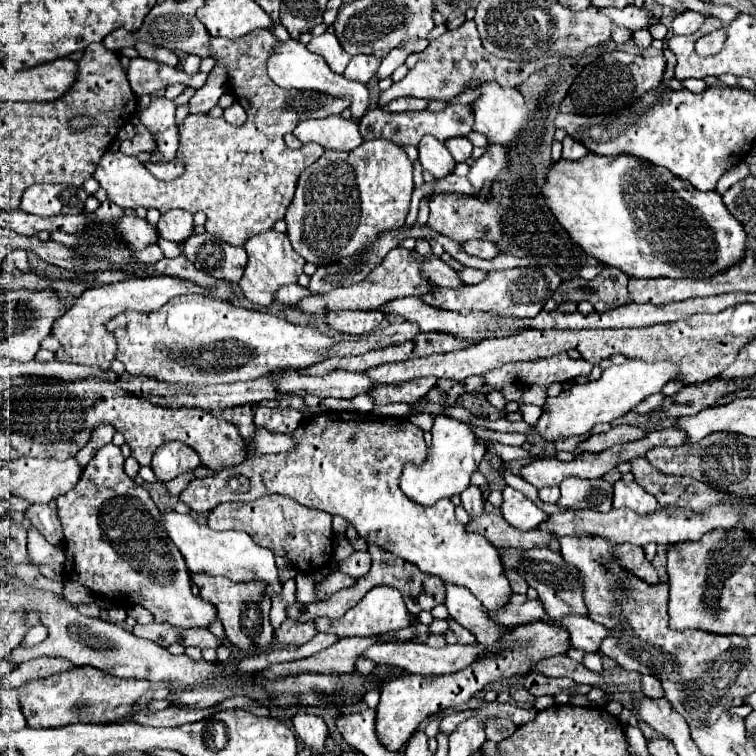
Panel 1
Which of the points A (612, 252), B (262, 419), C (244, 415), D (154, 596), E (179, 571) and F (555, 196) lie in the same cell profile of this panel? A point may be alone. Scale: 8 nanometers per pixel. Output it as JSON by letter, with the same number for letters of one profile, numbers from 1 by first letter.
{"A":1,"B":2,"C":3,"D":4,"E":4,"F":1}

